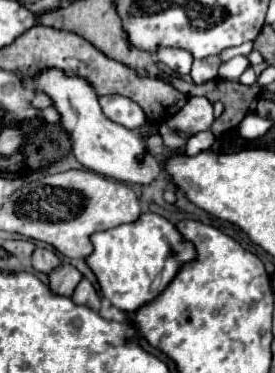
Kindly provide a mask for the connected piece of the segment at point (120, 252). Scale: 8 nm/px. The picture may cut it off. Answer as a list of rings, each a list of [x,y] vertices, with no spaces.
[[[151,211],[141,213],[133,223],[123,223],[107,231],[93,233],[91,243],[95,249],[85,261],[95,273],[101,293],[125,313],[133,313],[157,297],[157,293],[161,293],[177,275],[179,265],[195,257],[193,245],[181,239],[177,227]]]

